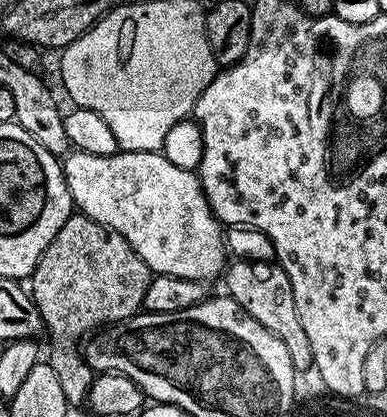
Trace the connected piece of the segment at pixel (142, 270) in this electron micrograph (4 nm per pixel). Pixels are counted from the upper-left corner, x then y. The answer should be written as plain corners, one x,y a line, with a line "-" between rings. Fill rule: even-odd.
72,214
67,224
55,232
55,240
47,244
31,275
33,303
41,313
47,334
61,345
54,348
51,357
57,374
70,366
72,355
83,357
80,351
69,347
72,342
80,343
98,328
123,322
142,309
150,277
149,265
119,232
108,230
86,214

